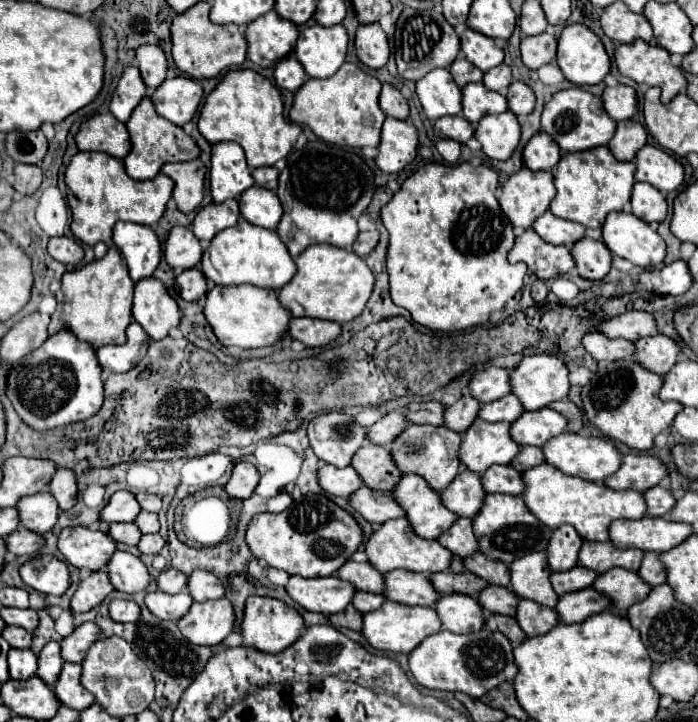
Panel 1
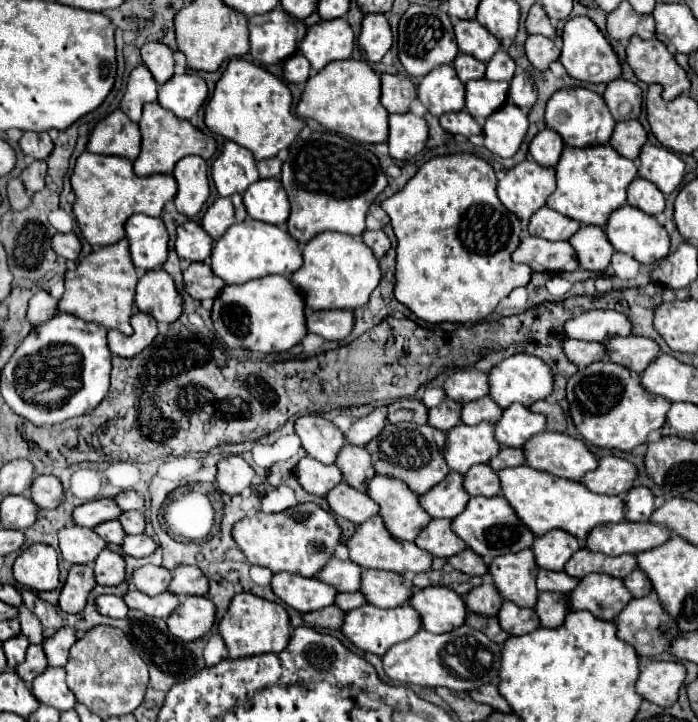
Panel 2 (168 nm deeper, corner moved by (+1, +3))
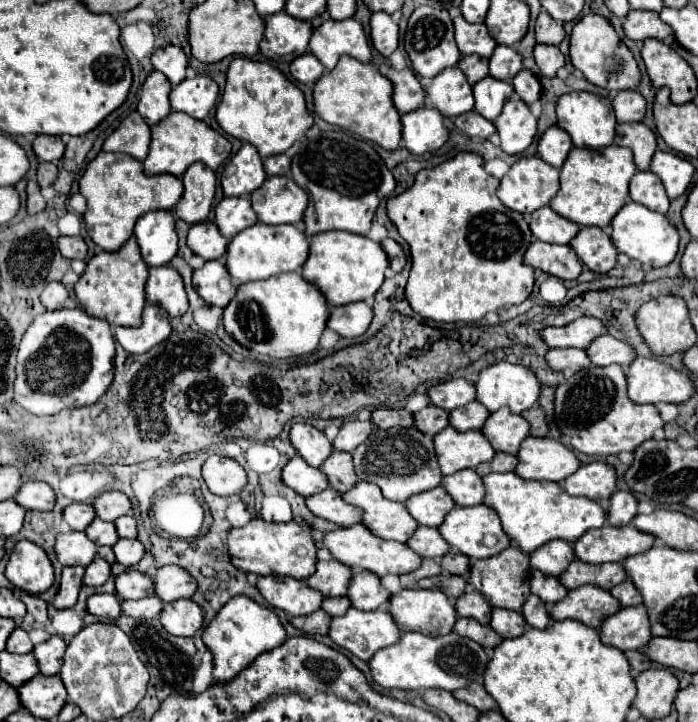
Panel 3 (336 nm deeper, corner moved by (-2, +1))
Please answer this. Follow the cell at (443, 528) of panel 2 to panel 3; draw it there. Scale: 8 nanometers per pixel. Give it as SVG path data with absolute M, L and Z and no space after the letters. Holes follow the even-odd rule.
M417 526L415 534L407 540L407 546L421 558L441 558L449 550L449 546L443 542L443 536L439 534L439 530L425 528L425 526Z

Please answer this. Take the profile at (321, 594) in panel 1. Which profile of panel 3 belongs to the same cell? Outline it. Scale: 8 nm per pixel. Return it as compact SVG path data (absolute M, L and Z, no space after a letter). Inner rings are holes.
M261 576L255 586L273 608L287 612L289 616L307 616L319 610L323 602L323 594L289 576Z

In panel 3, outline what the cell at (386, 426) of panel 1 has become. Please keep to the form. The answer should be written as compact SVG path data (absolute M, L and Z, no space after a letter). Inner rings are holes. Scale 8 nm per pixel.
M347 420L337 438L331 442L333 444L333 450L339 450L339 452L353 452L361 442L367 440L367 434L371 434L373 426L371 422L361 422L361 420Z

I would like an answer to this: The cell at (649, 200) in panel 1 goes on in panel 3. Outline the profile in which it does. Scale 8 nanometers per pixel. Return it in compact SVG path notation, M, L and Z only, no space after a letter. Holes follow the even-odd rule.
M637 172L631 178L629 184L629 196L637 204L643 204L651 210L657 212L667 212L669 210L669 198L663 190L663 184L659 182L659 176L653 172Z

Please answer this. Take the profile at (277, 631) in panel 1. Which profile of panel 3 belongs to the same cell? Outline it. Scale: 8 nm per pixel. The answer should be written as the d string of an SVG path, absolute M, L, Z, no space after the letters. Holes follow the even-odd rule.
M231 598L227 606L219 610L219 614L211 620L211 624L203 632L203 642L207 650L213 654L213 680L215 682L229 682L233 680L243 668L247 668L259 654L281 646L285 640L285 630L279 618L265 606L249 598Z

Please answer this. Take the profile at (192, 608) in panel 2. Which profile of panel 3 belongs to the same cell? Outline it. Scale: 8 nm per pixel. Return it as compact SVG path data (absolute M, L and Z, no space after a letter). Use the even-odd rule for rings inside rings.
M175 600L163 606L161 624L173 636L193 636L203 624L203 612L191 600Z

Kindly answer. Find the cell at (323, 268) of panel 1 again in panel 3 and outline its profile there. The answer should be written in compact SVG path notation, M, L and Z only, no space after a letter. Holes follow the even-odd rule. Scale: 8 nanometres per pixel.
M331 230L319 232L311 238L309 258L303 264L303 278L325 294L331 306L351 304L359 300L369 300L383 284L383 274L389 266L389 258L379 242L369 240L367 236Z

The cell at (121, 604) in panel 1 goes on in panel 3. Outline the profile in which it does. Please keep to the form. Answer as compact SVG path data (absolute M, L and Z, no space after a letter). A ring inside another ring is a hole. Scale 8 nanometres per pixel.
M93 594L87 598L87 612L99 618L121 616L121 604L115 594Z

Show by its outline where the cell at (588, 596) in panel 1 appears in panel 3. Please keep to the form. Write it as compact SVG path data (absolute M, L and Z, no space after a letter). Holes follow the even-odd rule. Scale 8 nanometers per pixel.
M533 594L525 600L525 604L521 608L521 614L523 614L525 622L531 628L543 630L547 626L547 622L549 622L549 618L547 618L547 606L543 602L539 602L539 598L535 598Z

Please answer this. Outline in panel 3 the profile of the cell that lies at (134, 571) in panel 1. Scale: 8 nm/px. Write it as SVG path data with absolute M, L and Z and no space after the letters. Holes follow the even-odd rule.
M95 558L87 568L85 568L85 574L83 574L83 584L85 586L101 586L105 584L105 580L109 578L111 574L111 566L103 560L103 558Z

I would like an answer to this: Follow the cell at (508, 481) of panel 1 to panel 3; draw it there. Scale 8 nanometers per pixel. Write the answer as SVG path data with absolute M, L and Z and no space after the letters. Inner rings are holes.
M459 470L457 474L443 476L441 486L457 506L477 506L483 502L483 480L475 470Z

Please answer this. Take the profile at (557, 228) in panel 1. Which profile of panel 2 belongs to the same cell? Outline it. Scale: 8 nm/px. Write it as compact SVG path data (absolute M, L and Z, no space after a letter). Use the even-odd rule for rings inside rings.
M542 206L530 218L528 232L532 236L540 236L540 238L546 238L546 240L570 240L570 236L578 228L580 228L580 222Z

